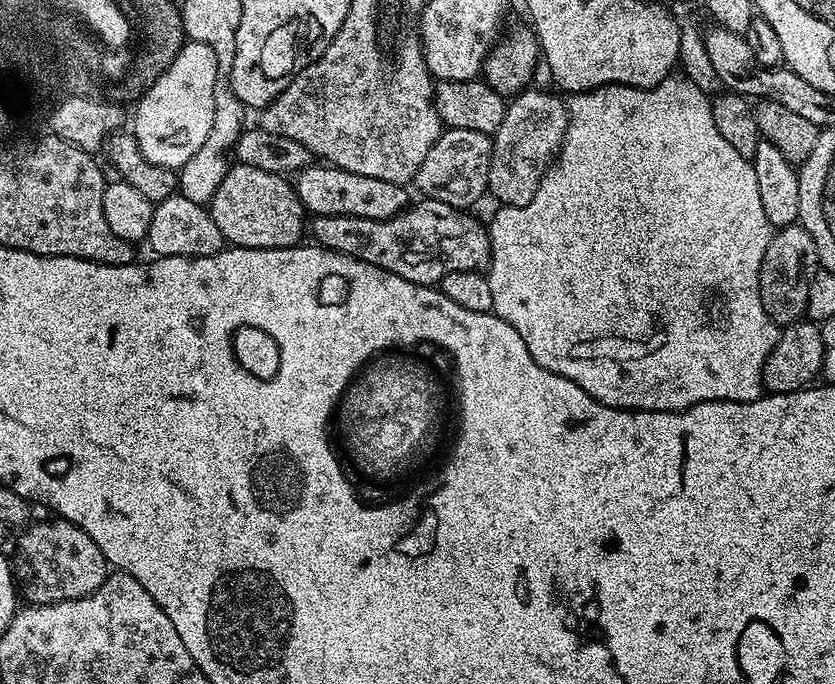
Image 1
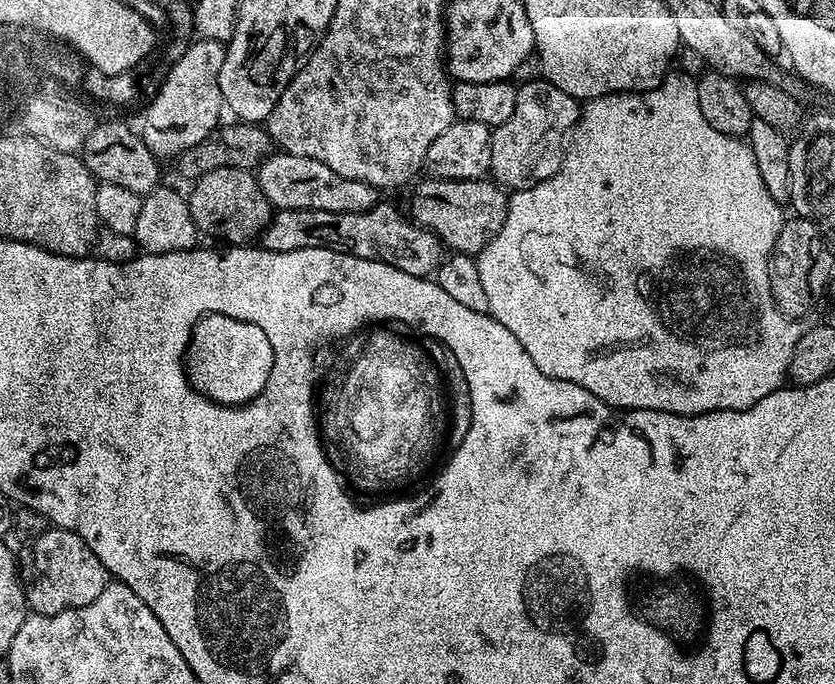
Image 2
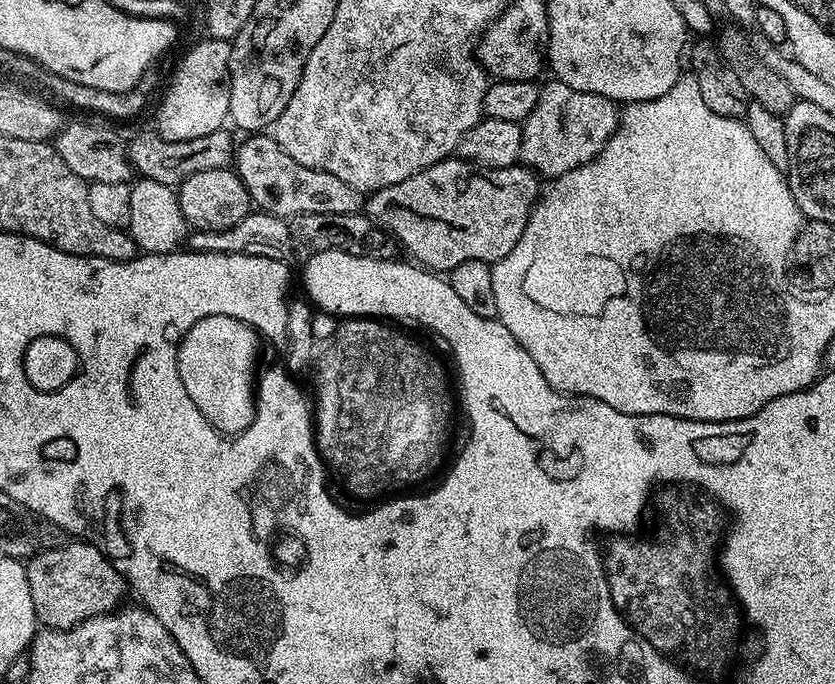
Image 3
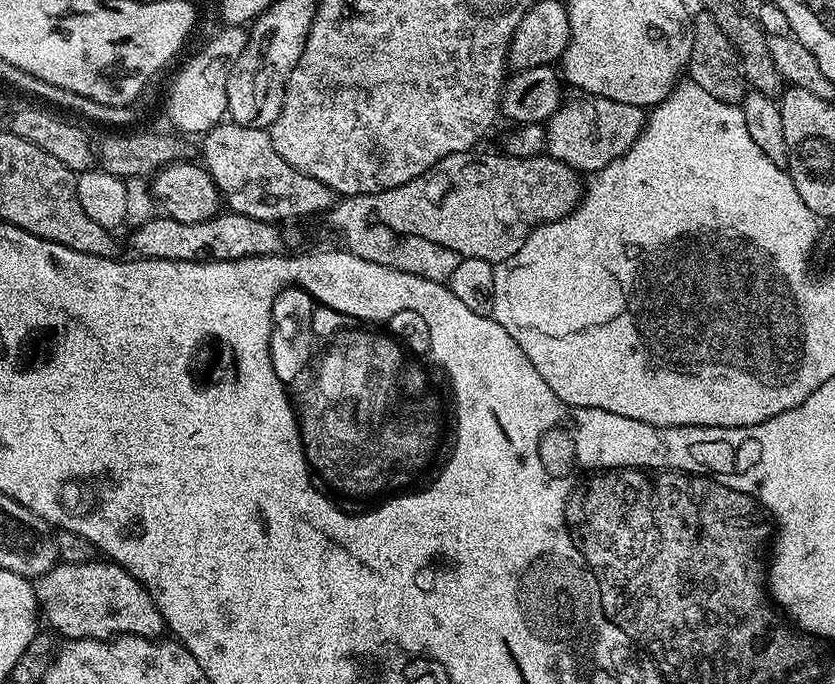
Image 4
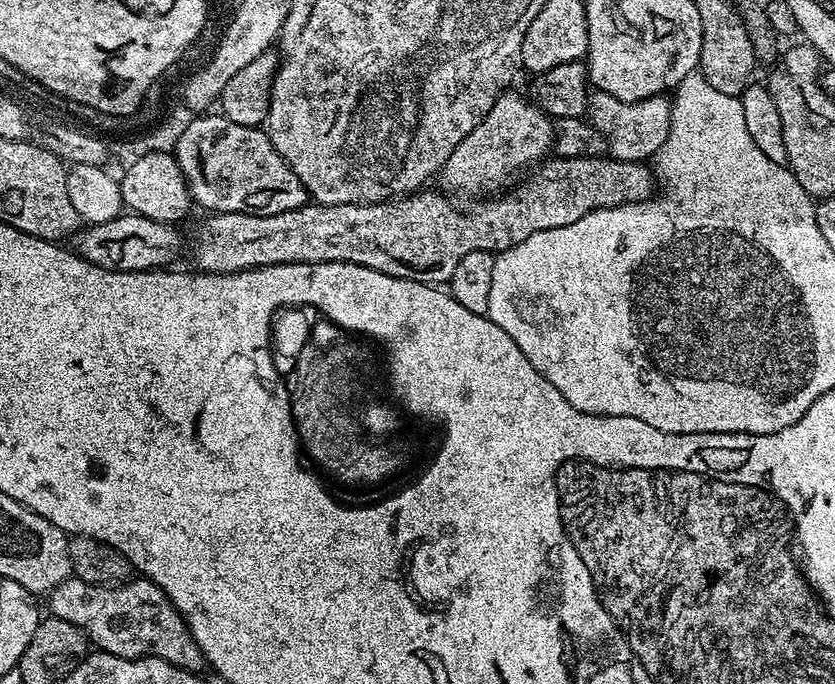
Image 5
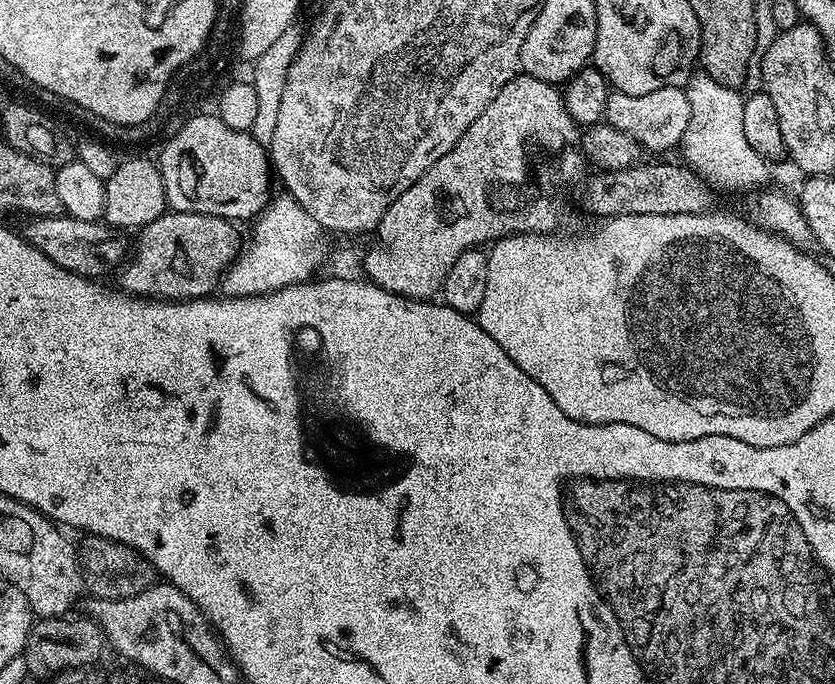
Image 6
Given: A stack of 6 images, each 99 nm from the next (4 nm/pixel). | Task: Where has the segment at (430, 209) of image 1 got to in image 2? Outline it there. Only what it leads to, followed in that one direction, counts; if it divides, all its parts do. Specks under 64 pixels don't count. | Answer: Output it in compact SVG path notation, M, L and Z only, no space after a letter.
M377 203L368 212L331 212L330 210L298 210L290 208L275 213L271 223L258 237L259 247L271 252L289 252L290 250L310 250L311 248L329 248L335 252L348 252L351 256L380 260L383 264L406 270L406 274L431 277L446 259L446 245L428 228L423 228L415 220L404 216L392 204Z

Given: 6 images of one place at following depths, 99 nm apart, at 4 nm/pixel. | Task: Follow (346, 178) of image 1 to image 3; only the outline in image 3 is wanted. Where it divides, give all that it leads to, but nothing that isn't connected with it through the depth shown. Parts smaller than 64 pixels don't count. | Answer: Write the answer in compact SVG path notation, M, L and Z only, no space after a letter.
M252 134L239 141L234 152L234 171L246 186L248 199L259 211L275 216L301 216L302 214L350 214L365 207L365 197L354 186L334 178L326 170L314 170L294 162L271 135Z

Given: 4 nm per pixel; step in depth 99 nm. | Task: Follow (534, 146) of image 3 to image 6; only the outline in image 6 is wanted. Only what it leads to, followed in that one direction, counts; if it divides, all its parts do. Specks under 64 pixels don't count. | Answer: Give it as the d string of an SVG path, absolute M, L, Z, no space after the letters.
M674 86L650 90L650 94L641 96L613 91L606 102L604 114L607 123L636 139L649 153L668 152L683 141L686 126L690 126L690 98L684 88Z

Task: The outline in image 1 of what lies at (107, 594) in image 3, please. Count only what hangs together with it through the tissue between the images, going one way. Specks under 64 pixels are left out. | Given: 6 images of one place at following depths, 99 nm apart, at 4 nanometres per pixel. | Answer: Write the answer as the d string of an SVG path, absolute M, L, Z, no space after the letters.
M51 518L45 524L39 522L23 529L19 533L16 553L11 553L12 579L21 597L29 605L57 604L67 600L86 598L102 586L110 574L108 560L94 546L94 538L86 534L69 520Z

